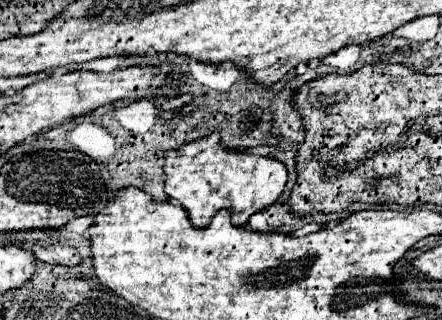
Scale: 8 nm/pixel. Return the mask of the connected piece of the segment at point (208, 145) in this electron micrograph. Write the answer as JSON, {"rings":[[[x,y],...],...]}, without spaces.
{"rings":[[[217,130],[201,140],[165,152],[163,170],[167,196],[187,210],[191,224],[197,228],[207,226],[221,208],[231,212],[235,226],[243,226],[251,214],[271,206],[287,184],[287,168],[283,162],[271,156],[243,154],[239,148],[227,148]]]}

